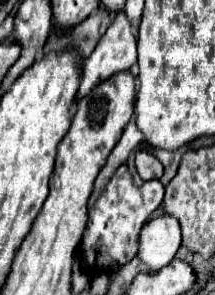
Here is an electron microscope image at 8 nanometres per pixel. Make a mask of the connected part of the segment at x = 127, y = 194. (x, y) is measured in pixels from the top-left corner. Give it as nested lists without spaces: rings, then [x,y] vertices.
[[[125,164],[117,168],[105,192],[97,198],[95,208],[89,212],[89,224],[81,240],[83,262],[91,274],[101,270],[103,266],[111,266],[115,262],[123,266],[135,258],[139,230],[145,224],[145,220],[159,208],[163,200],[163,192],[165,188],[160,180],[145,181],[143,185],[137,187],[131,182],[131,174],[125,170]]]

